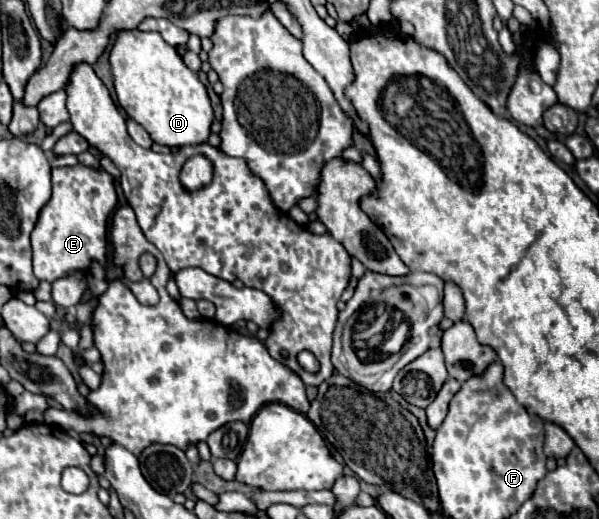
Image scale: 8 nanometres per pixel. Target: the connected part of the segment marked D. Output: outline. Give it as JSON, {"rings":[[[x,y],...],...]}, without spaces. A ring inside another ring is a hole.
{"rings":[[[118,30],[110,50],[110,64],[120,106],[146,128],[154,142],[170,148],[206,142],[214,120],[206,88],[184,64],[176,48],[164,42],[158,32]]]}

